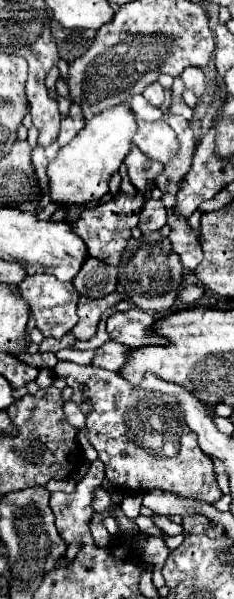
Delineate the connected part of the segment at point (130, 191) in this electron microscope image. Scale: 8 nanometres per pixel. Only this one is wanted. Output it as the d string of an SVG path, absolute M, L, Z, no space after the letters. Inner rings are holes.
M121 167L119 173L123 177L119 193L111 201L107 201L105 205L97 205L93 209L81 207L79 209L79 219L75 223L71 223L73 231L89 247L89 253L93 257L97 257L97 259L103 259L105 263L111 263L111 265L121 263L123 249L125 249L125 245L127 245L127 241L131 237L131 229L137 227L137 223L139 223L139 211L141 211L141 207L145 203L145 195L139 195L139 191L135 191L131 181L127 179L127 167Z

